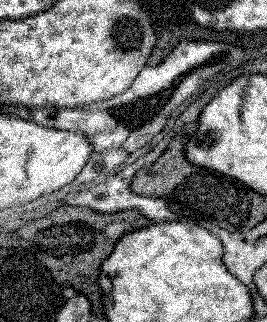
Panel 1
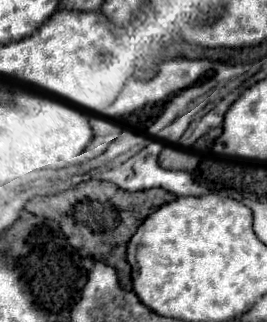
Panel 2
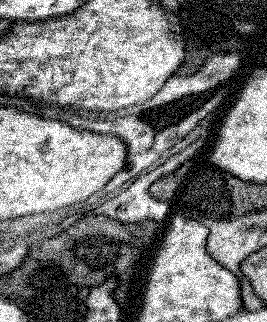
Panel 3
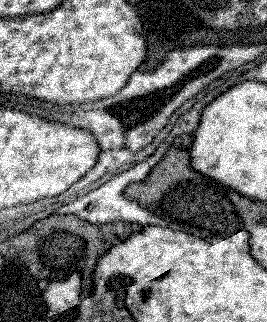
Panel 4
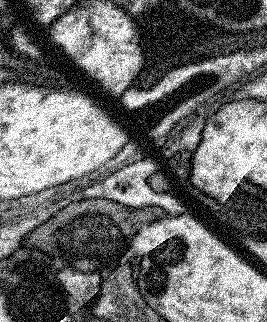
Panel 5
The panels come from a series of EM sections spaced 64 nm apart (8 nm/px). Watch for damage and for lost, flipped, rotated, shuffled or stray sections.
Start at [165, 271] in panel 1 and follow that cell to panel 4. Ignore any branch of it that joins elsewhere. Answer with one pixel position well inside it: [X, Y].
[191, 281]

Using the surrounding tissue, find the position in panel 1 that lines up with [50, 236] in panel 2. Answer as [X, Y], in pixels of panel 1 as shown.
[25, 264]

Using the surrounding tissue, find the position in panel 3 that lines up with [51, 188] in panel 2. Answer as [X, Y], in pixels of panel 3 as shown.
[48, 231]

